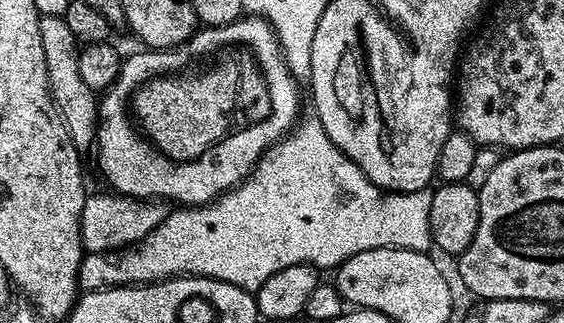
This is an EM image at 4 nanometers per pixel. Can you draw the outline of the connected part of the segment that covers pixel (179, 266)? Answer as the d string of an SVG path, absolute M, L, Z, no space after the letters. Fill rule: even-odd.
M303 114L299 118L296 126L291 130L290 134L283 135L278 142L269 147L263 153L261 159L255 165L253 171L242 180L236 187L225 191L218 198L205 205L182 205L177 209L171 210L170 216L163 223L156 225L156 229L152 229L152 233L148 233L148 237L144 237L139 243L133 243L131 247L123 247L120 251L95 251L87 254L83 258L80 269L78 270L79 284L86 291L96 291L104 287L120 287L123 285L145 285L147 283L156 283L159 279L172 279L180 275L203 275L209 279L219 279L220 281L228 281L232 285L236 285L240 289L254 293L260 285L264 285L264 281L268 281L268 277L272 277L272 273L280 273L280 269L288 269L288 265L300 265L301 263L311 263L312 266L319 269L331 267L337 269L346 262L347 259L353 259L356 253L364 253L368 249L376 249L377 247L391 247L392 249L408 249L409 251L429 252L432 247L430 238L430 214L432 213L432 197L434 191L427 189L425 191L413 191L412 193L404 193L403 191L383 191L377 187L366 174L361 171L350 158L334 144L328 137L328 133L324 133L324 129L320 125L317 114Z

